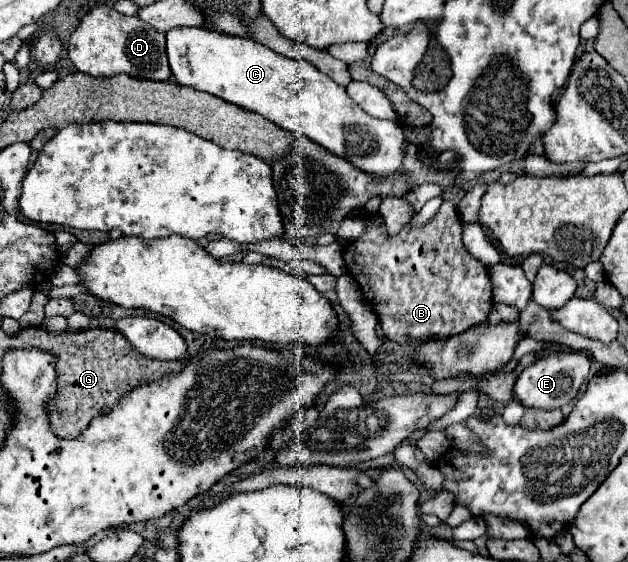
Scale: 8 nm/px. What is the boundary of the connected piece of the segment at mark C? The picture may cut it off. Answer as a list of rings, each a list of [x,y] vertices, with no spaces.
[[[178,26],[166,34],[166,52],[168,52],[172,74],[178,84],[202,92],[210,92],[218,98],[224,98],[226,102],[232,102],[244,110],[264,116],[266,120],[274,122],[284,130],[308,136],[310,140],[324,146],[326,150],[360,166],[364,172],[370,172],[374,178],[386,178],[394,174],[394,170],[398,170],[398,166],[402,164],[404,134],[398,122],[378,120],[368,116],[346,94],[346,90],[340,84],[336,84],[332,78],[328,78],[324,72],[320,72],[316,66],[308,62],[280,56],[250,38],[218,34],[216,30],[208,30],[208,28],[184,28],[184,26]]]

